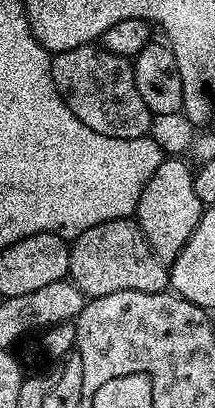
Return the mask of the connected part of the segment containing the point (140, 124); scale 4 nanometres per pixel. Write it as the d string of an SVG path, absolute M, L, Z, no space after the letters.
M87 45L59 51L51 58L50 75L60 97L88 129L104 137L141 139L149 136L152 112L136 89L134 68L125 55L107 51L101 45Z

